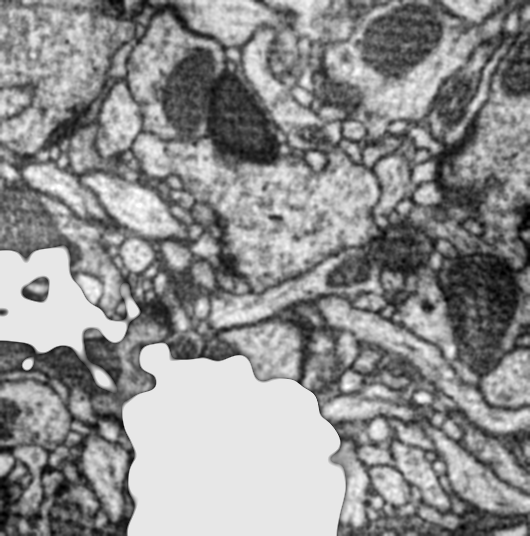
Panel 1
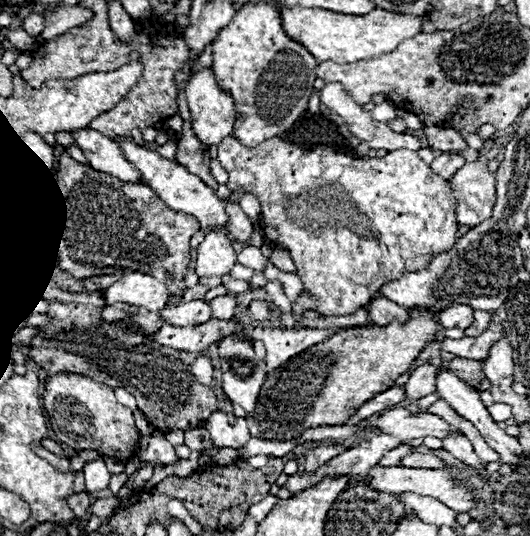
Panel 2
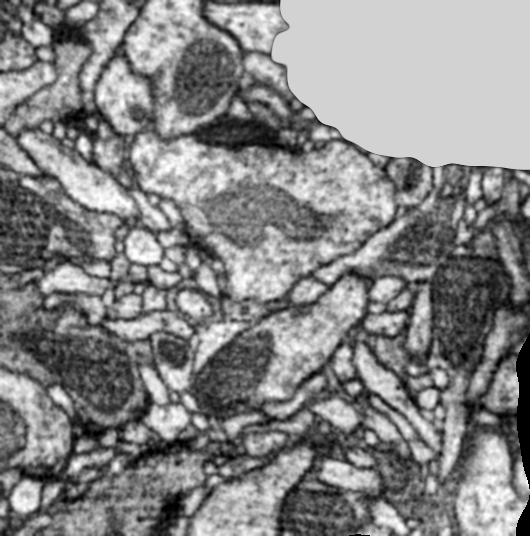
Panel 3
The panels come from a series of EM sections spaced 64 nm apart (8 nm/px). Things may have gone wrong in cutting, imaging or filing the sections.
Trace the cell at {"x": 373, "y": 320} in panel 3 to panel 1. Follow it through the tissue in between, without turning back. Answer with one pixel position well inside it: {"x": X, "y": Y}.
{"x": 427, "y": 316}

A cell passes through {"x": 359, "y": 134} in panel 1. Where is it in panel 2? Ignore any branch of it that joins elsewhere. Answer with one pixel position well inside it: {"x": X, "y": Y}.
{"x": 440, "y": 139}

